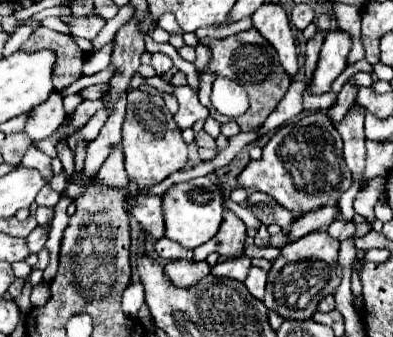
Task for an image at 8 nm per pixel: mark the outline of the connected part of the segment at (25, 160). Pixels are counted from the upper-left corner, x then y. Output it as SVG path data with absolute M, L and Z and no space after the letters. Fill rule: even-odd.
M30 145L30 149L26 151L22 158L22 165L28 168L36 168L48 181L52 179L52 171L50 171L50 157L44 155L42 151L38 151L34 145Z

